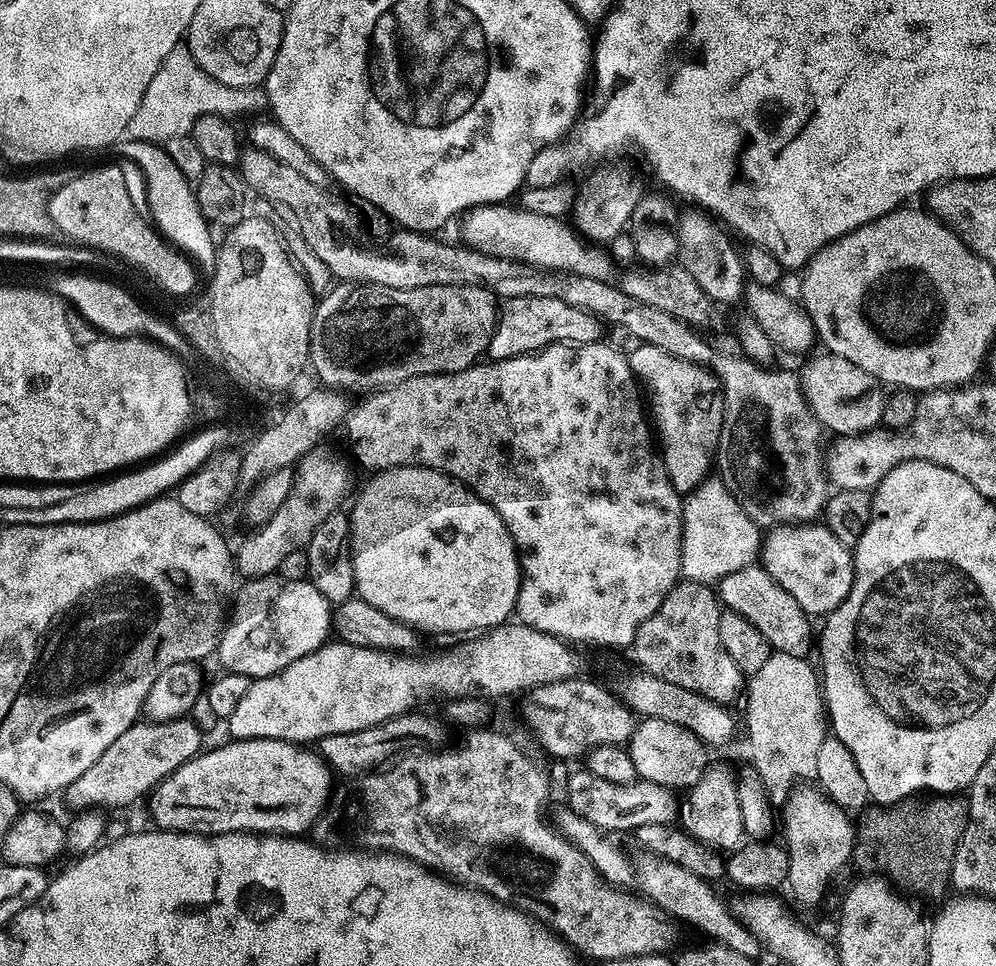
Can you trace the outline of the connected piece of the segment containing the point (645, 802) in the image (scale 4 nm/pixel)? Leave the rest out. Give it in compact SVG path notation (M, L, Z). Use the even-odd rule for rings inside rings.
M586 770L573 771L567 780L566 804L583 823L591 824L603 833L632 834L638 826L651 824L676 824L682 812L682 804L676 801L677 793L673 789L649 780L639 778L628 784L606 782Z

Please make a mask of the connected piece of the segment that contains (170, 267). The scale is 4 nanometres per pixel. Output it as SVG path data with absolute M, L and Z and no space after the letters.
M119 166L113 168L96 168L93 172L84 172L81 176L73 175L52 195L49 204L52 217L61 233L72 232L79 240L103 242L104 248L117 248L123 256L132 256L139 264L145 266L160 276L166 282L166 290L173 297L184 296L196 284L196 272L193 261L183 251L177 250L149 221L145 213L139 212L130 202L130 194L126 191L126 178L122 178Z

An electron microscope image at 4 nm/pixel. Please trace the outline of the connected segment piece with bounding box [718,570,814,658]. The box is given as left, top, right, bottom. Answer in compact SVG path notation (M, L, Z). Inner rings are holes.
M741 570L731 573L718 582L718 599L725 609L742 614L754 627L767 638L777 652L788 655L807 657L808 647L813 647L814 632L807 612L790 598L781 587L773 583L768 573L763 570L748 572Z

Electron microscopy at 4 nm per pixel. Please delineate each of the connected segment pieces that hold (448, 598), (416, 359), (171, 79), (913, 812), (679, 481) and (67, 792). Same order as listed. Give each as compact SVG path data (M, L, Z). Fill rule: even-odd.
M385 468L373 476L350 511L355 595L421 633L476 634L505 623L516 611L522 573L516 544L497 512L459 480L433 468Z
M340 282L335 286L329 287L315 301L312 309L312 325L310 326L310 346L308 347L308 358L310 368L316 371L316 376L321 385L333 390L345 390L358 386L374 389L383 389L385 386L401 384L404 380L409 380L415 376L438 376L441 372L461 372L471 368L487 353L488 343L496 329L496 317L498 315L498 297L492 289L483 284L431 284L430 286L418 286L418 290L394 290L390 286L378 286L371 284L351 284ZM353 316L372 316L372 320L352 320Z
M186 46L173 50L158 66L158 74L150 78L146 94L128 123L127 135L134 140L145 140L148 144L163 145L170 138L189 135L194 122L203 112L216 112L220 116L237 118L243 112L256 112L266 104L266 96L259 87L235 88L220 84L206 70L198 66L192 51Z
M928 794L923 798L902 800L891 806L868 806L859 813L858 818L860 822L858 820L854 864L861 868L861 873L879 874L893 885L901 889L909 888L904 890L917 892L920 896L940 896L950 888L952 859L964 828L968 825L968 802L963 795Z
M641 343L638 347L640 348L627 353L628 364L631 366L632 373L636 376L637 381L647 391L648 388L652 391L650 416L654 421L655 431L658 433L658 448L664 457L668 477L672 480L672 485L676 487L677 492L688 494L709 473L708 466L710 468L713 465L716 449L720 446L720 427L724 421L722 385L716 372L709 370L703 363L696 363L693 360L680 360L652 344Z
M192 718L134 723L130 726L130 730L126 730L126 734L122 734L122 738L116 739L109 746L106 754L102 754L102 758L98 758L98 762L94 762L94 766L90 766L90 770L86 770L86 774L81 774L79 778L74 778L74 782L70 782L70 786L65 788L62 793L62 799L76 811L74 812L76 814L103 809L103 804L108 808L116 808L119 804L128 804L151 780L157 779L156 781L159 781L165 774L175 772L181 762L196 756L201 748L200 728L192 721Z

